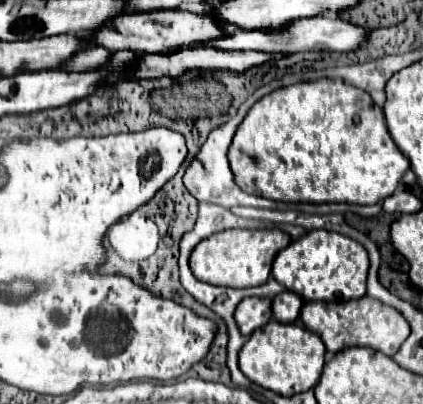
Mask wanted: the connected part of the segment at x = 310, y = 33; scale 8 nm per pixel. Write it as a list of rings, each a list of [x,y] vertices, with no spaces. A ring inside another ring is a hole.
[[[307,18],[295,20],[295,24],[287,24],[283,32],[247,32],[237,28],[227,36],[227,40],[215,40],[217,50],[255,50],[267,54],[293,54],[293,52],[307,52],[307,50],[327,50],[327,52],[349,52],[363,44],[367,38],[367,30],[355,26],[351,22],[339,18]]]

